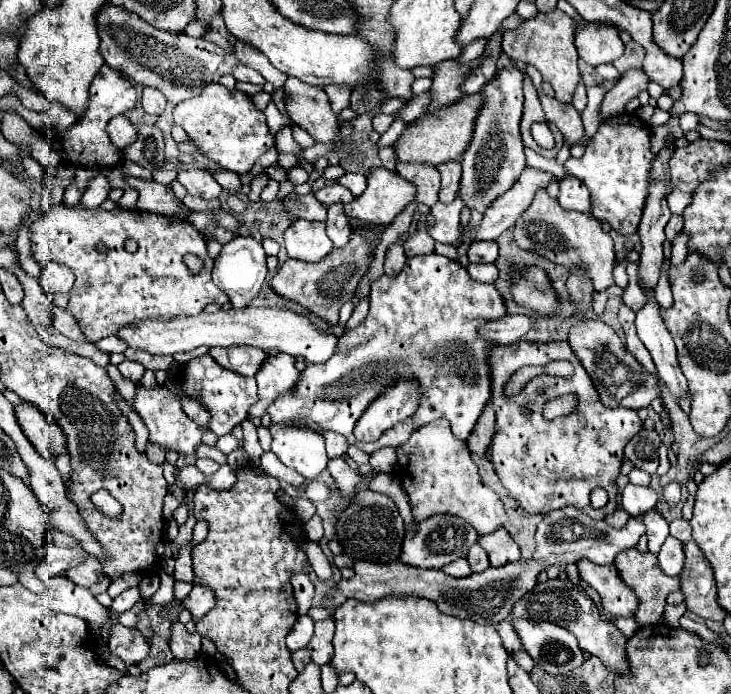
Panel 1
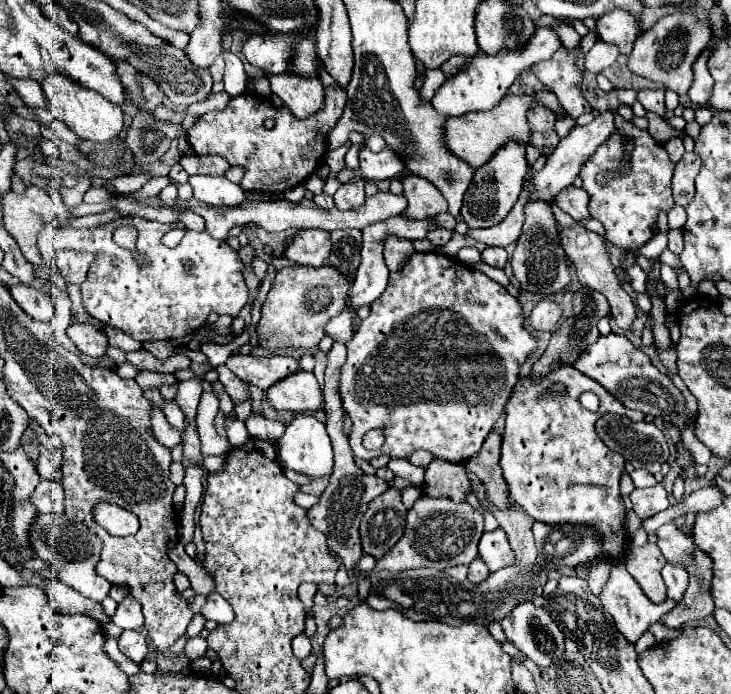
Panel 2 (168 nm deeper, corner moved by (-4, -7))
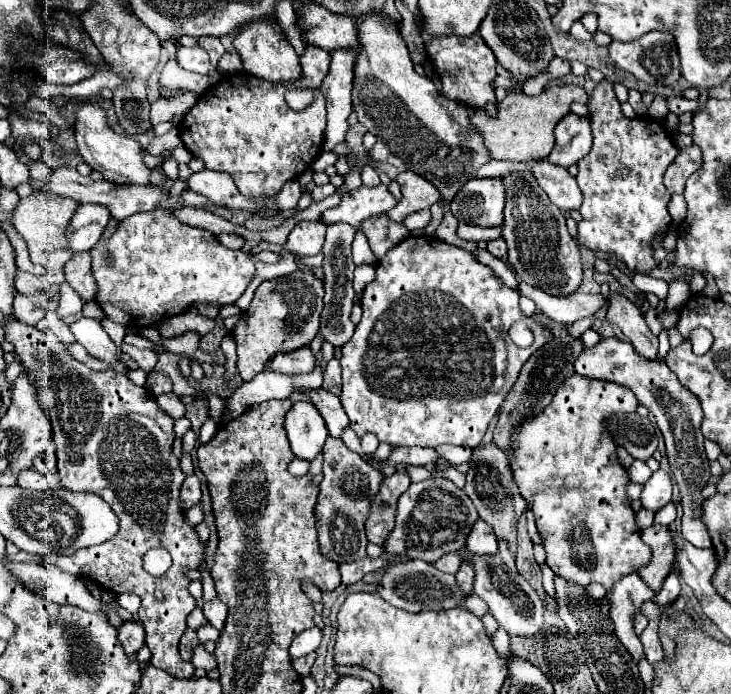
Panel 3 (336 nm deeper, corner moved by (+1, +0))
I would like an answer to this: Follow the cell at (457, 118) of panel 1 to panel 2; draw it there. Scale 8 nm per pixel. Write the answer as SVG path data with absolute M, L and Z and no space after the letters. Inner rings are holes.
M535 92L531 96L505 96L495 108L487 110L487 112L467 112L459 118L451 118L445 124L445 142L449 146L449 150L463 158L467 164L471 164L473 168L479 168L483 164L487 164L491 160L491 156L507 142L519 142L519 144L527 144L531 140L531 128L527 122L527 112L531 110L531 106L539 102L541 106L545 106L547 110L551 110L555 116L565 116L563 106L559 104L557 96L553 92Z

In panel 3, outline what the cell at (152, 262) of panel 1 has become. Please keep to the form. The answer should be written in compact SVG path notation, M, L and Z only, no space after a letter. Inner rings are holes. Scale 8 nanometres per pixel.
M156 209L148 213L136 213L120 221L116 233L110 239L100 239L94 249L90 249L92 257L92 277L96 279L96 303L104 311L110 321L146 329L158 325L166 317L174 317L184 313L190 305L196 303L218 303L228 305L236 303L240 295L246 291L254 277L254 263L242 251L232 251L224 247L210 231L196 229L180 223L174 217L172 209ZM104 257L112 257L112 265L104 263Z

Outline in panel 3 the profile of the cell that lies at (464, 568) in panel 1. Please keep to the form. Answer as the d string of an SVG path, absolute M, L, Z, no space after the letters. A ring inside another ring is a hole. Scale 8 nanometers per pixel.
M450 553L450 555L442 557L442 559L438 559L434 563L434 567L440 569L442 573L452 573L454 575L460 569L460 563L462 563L462 555L460 553Z

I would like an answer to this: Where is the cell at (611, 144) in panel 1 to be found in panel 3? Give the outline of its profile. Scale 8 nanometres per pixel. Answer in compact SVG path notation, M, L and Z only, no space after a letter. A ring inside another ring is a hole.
M600 81L598 87L594 89L594 93L590 95L590 121L592 121L592 135L594 135L594 143L592 143L592 151L578 161L578 187L584 195L584 203L580 207L582 213L582 221L578 223L578 245L590 249L590 251L610 251L616 253L620 261L626 263L628 269L632 271L640 271L646 273L650 269L656 267L656 261L652 259L652 247L650 241L656 233L666 233L668 223L672 221L668 215L668 201L670 201L670 193L662 183L664 171L666 167L674 161L674 157L678 155L678 147L674 145L674 139L668 135L668 131L664 129L664 125L656 123L654 119L646 119L646 117L638 117L638 119L628 119L624 117L624 113L620 111L620 103L614 95L612 83L610 81Z

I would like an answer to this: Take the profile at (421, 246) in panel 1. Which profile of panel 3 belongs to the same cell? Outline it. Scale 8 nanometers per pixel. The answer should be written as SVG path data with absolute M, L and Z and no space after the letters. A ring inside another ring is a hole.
M446 213L444 219L442 219L442 223L440 223L440 227L438 227L436 233L434 233L436 239L440 239L440 241L444 241L444 243L450 243L450 245L456 245L456 247L461 247L474 254L474 249L477 247L477 244L462 241L462 239L456 235L456 225L458 225L458 221L452 217L452 213Z

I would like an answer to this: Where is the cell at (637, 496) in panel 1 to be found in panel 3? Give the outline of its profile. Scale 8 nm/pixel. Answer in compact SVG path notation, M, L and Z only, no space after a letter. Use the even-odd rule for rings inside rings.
M658 469L656 473L652 473L652 477L642 487L642 495L640 495L642 509L658 511L666 503L670 503L670 499L672 499L672 481L670 481L670 475L666 471Z

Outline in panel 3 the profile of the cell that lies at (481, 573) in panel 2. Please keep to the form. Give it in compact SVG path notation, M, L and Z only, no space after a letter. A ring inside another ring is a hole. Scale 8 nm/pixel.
M464 561L456 573L456 583L466 591L472 593L472 583L474 583L474 567L470 565L470 561Z

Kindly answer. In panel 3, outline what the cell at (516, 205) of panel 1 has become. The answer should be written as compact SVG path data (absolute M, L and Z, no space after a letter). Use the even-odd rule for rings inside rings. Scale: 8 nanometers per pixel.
M568 113L562 121L558 121L554 129L554 137L556 137L554 149L546 157L546 161L560 167L576 165L592 149L590 119Z

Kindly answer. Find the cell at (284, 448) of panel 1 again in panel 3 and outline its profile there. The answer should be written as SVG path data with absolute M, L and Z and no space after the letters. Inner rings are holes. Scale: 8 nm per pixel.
M298 401L292 405L292 409L286 413L284 429L288 433L292 453L298 459L314 461L314 457L322 453L328 429L322 415L310 401Z

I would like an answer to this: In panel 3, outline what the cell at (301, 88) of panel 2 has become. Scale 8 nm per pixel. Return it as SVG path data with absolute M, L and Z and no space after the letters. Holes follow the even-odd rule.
M262 19L262 21L254 21L254 23L244 25L242 31L236 35L234 45L242 57L244 71L252 73L254 77L266 79L270 83L292 83L302 77L300 59L298 59L296 51L292 49L292 45L286 41L286 37L276 21Z

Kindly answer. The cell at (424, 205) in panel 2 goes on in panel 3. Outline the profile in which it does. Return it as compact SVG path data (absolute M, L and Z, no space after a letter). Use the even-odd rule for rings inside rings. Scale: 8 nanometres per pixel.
M404 171L396 177L396 181L400 183L400 189L402 189L402 201L388 211L388 217L392 221L400 223L408 213L428 209L436 201L440 201L438 189L432 183L428 183L424 177L420 177L418 173Z

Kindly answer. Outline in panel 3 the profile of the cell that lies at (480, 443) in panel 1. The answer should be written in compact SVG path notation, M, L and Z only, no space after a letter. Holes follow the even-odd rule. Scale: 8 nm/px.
M486 443L486 445L480 445L472 451L464 491L468 493L468 497L476 505L480 519L490 523L494 527L496 537L506 539L510 543L510 549L514 551L516 523L518 523L520 515L526 511L526 501L522 499L522 495L518 493L518 487L514 485L514 479L512 479L510 467L508 467L508 457L500 447L496 447L494 443Z

